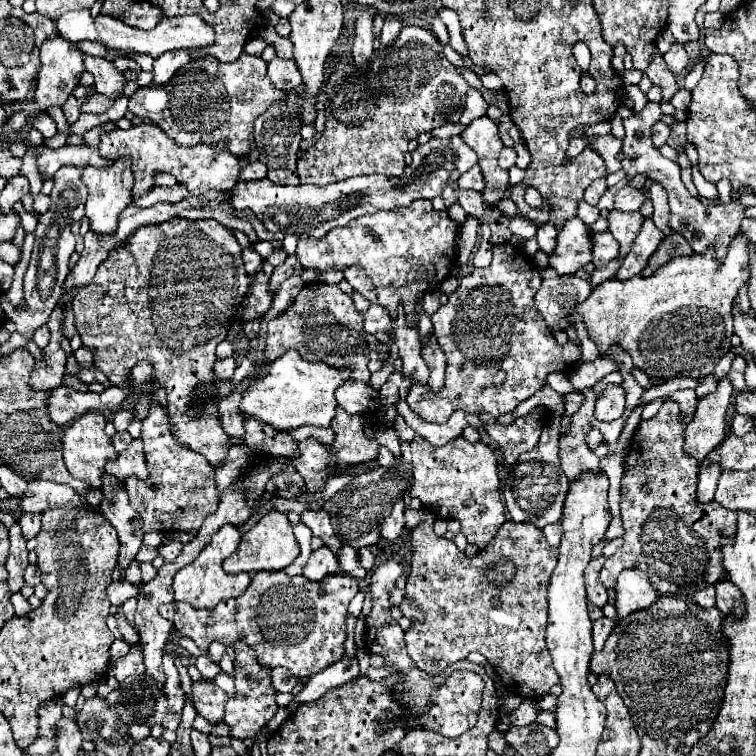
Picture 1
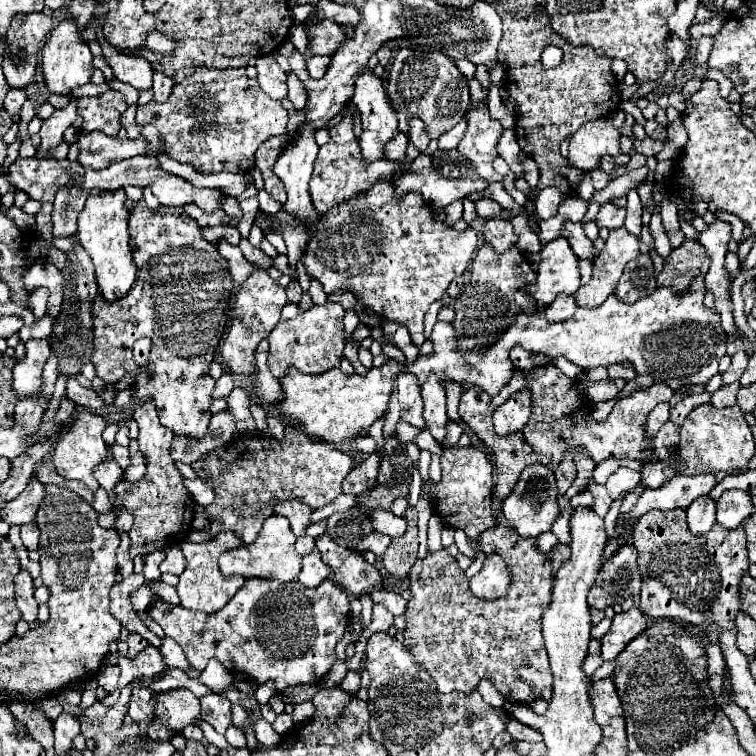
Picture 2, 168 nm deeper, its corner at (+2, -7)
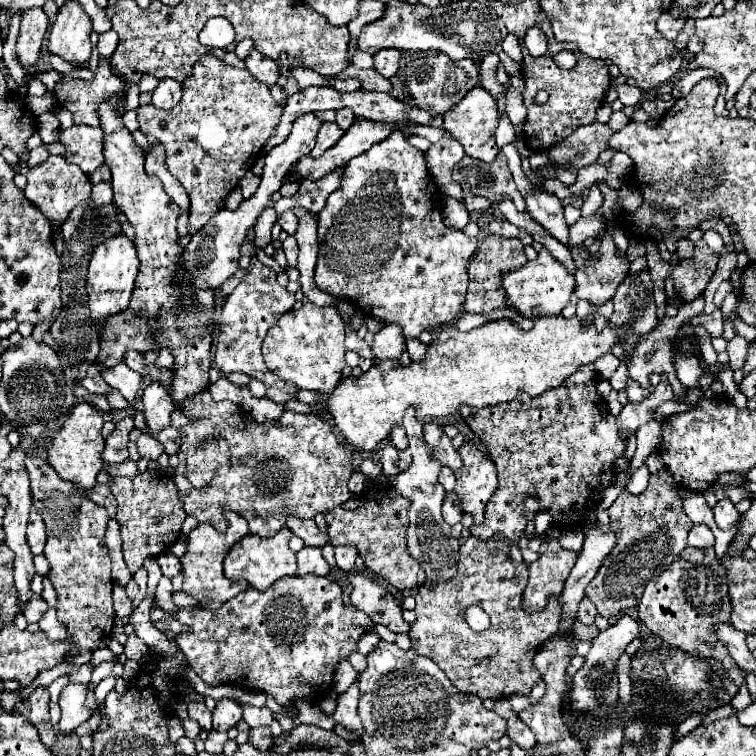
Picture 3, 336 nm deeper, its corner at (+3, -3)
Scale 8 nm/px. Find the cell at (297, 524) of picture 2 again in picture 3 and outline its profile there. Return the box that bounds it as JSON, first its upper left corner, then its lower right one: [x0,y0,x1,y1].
[288,517,328,547]

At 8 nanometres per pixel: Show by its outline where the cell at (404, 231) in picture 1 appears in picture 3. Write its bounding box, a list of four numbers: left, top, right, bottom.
[316,131,476,339]

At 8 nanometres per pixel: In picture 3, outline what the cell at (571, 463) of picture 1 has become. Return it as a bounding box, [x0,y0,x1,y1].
[586,469,692,619]

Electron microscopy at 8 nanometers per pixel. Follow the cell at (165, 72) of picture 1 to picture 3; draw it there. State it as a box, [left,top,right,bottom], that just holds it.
[152,79,182,109]

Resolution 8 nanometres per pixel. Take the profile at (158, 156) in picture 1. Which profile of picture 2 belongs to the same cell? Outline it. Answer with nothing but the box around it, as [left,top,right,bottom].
[79,133,147,170]

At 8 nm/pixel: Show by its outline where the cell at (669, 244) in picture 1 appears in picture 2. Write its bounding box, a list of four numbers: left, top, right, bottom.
[657,239,709,291]

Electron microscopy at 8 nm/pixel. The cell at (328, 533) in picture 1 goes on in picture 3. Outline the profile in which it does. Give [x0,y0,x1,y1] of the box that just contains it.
[348,573,410,633]

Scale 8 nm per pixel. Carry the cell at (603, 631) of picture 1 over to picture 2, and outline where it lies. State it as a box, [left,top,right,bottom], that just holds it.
[583,639,603,677]

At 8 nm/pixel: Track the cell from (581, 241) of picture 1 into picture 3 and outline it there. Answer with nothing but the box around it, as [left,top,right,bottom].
[502,249,574,319]

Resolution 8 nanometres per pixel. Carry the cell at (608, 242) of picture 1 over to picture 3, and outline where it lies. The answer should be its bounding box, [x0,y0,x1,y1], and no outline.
[524,189,568,245]

